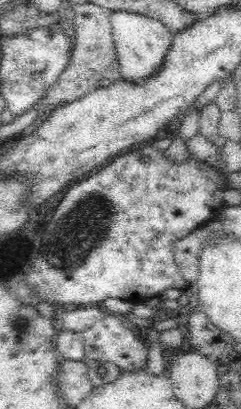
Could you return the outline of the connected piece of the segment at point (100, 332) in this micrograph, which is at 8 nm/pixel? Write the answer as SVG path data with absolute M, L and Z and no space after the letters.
M116 314L105 315L82 334L85 360L105 360L119 366L121 372L146 364L148 349L141 330L130 331Z

